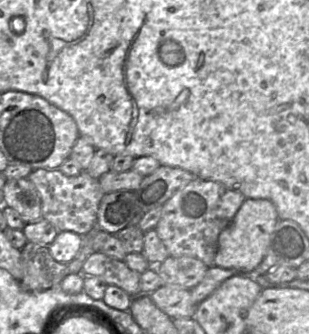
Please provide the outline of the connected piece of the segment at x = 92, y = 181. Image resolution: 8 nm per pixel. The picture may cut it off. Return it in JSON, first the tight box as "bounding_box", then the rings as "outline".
{"bounding_box":[27,169,105,236],"outline":[[[34,169],[27,179],[35,185],[41,198],[42,218],[52,224],[59,232],[70,231],[83,236],[97,227],[97,211],[105,194],[98,179],[83,171],[77,176],[66,176],[59,169]]]}

